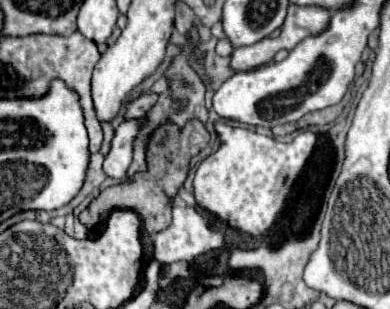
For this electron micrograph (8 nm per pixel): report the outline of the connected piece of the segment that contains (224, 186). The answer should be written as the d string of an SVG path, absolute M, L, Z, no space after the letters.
M232 119L217 122L216 131L220 135L222 145L216 153L212 153L208 159L204 159L200 163L200 167L196 169L194 199L196 199L198 207L202 207L204 211L226 221L230 227L234 227L242 233L260 237L272 228L278 215L284 209L296 177L300 175L302 167L306 165L308 157L312 155L312 149L316 143L316 134L309 129L298 129L286 136L274 135L270 127L246 125L246 123L238 123Z

